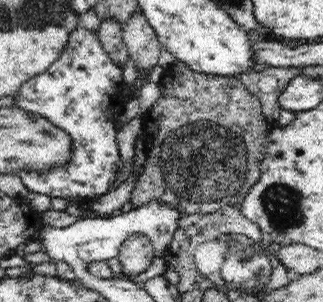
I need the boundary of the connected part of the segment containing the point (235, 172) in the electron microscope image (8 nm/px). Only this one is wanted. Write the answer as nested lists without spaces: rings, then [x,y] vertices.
[[[175,61],[163,71],[162,79],[157,83],[161,96],[141,118],[133,118],[117,129],[116,139],[124,165],[110,190],[123,183],[134,168],[134,145],[139,136],[144,137],[145,164],[137,179],[129,202],[133,208],[150,199],[162,199],[172,207],[180,209],[182,216],[194,213],[214,213],[223,206],[242,207],[242,201],[252,185],[256,185],[261,176],[261,163],[267,151],[267,135],[272,124],[264,117],[260,100],[246,89],[238,78],[206,75],[192,71],[184,62]]]

